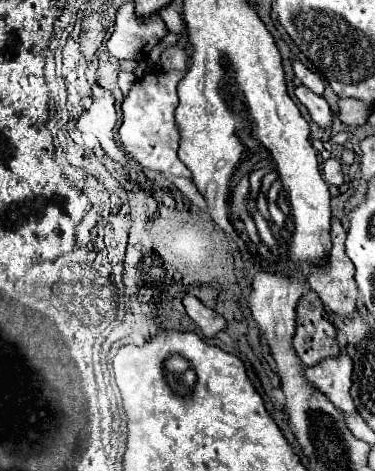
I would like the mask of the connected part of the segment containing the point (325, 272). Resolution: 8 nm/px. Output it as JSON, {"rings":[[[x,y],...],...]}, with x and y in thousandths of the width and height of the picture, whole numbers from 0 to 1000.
{"rings":[[[891,461],[885,465],[885,533],[875,541],[875,563],[853,567],[853,571],[821,571],[821,605],[837,622],[848,622],[848,631],[859,635],[869,660],[907,669],[907,673],[939,673],[949,660],[949,643],[955,643],[955,614],[949,614],[949,597],[944,597],[944,563],[933,554],[933,546],[923,541],[923,490],[907,478],[907,469]]]}

